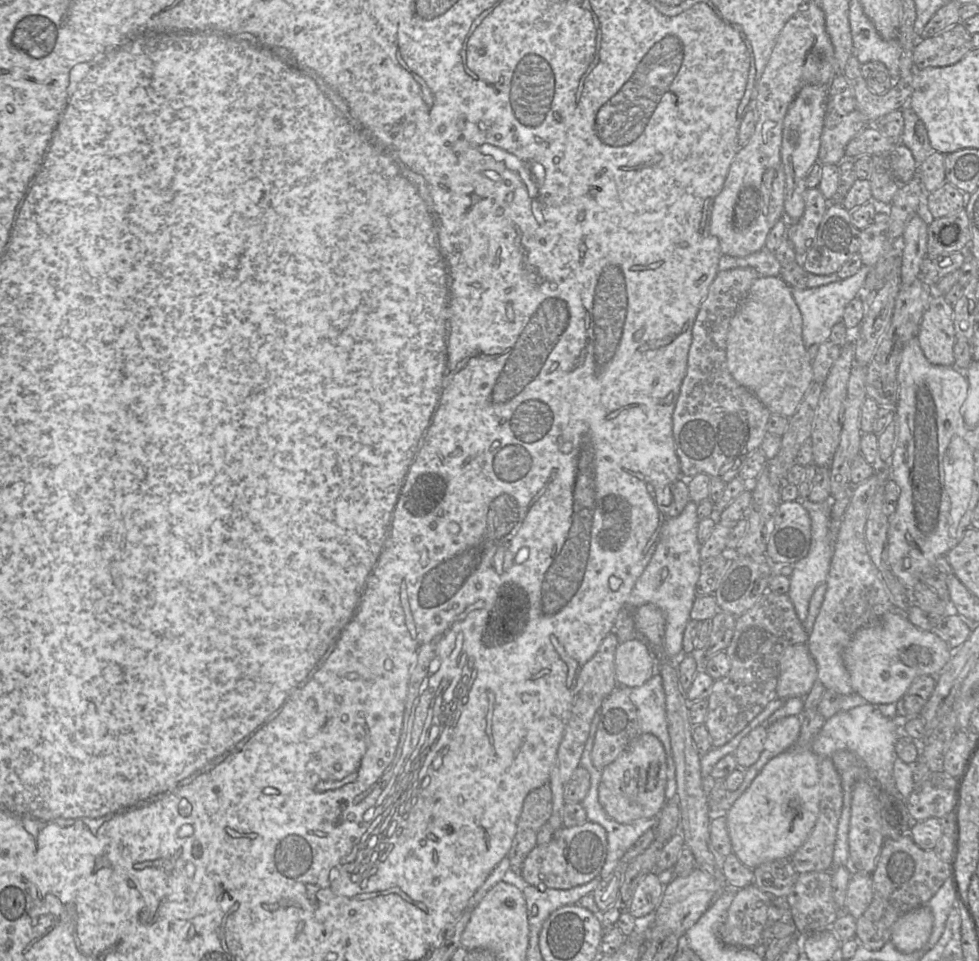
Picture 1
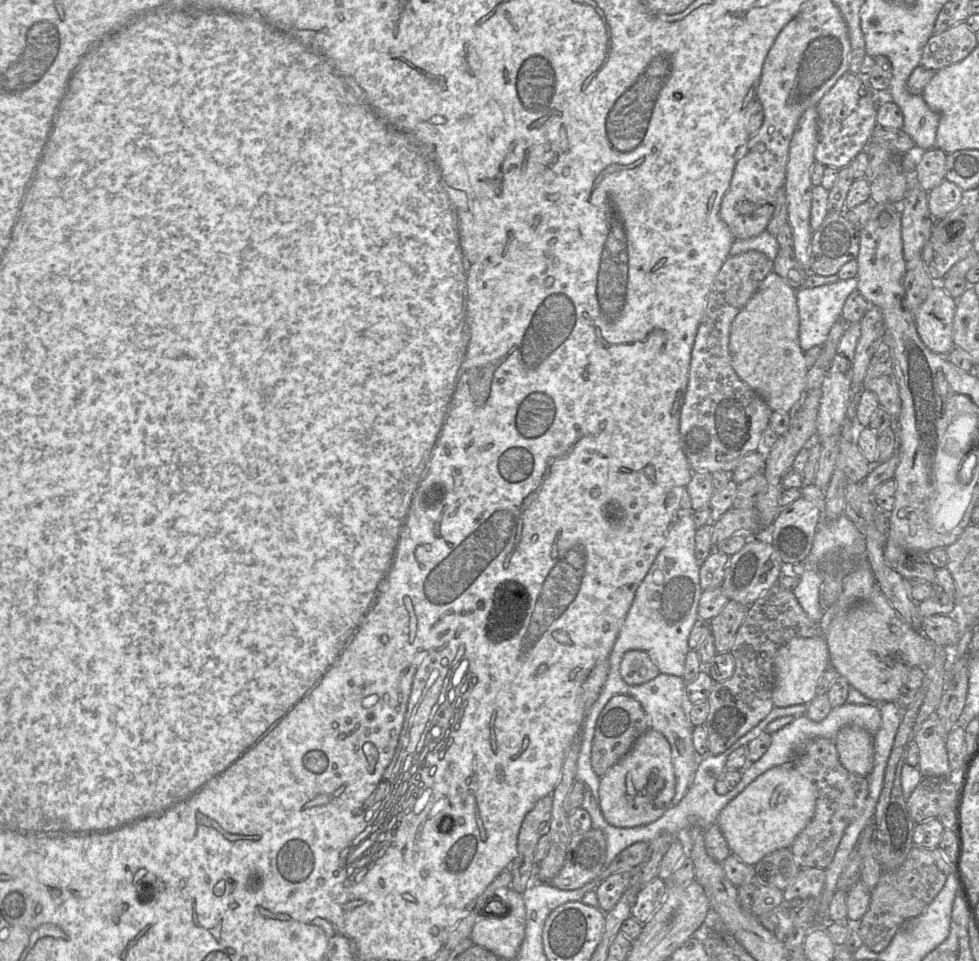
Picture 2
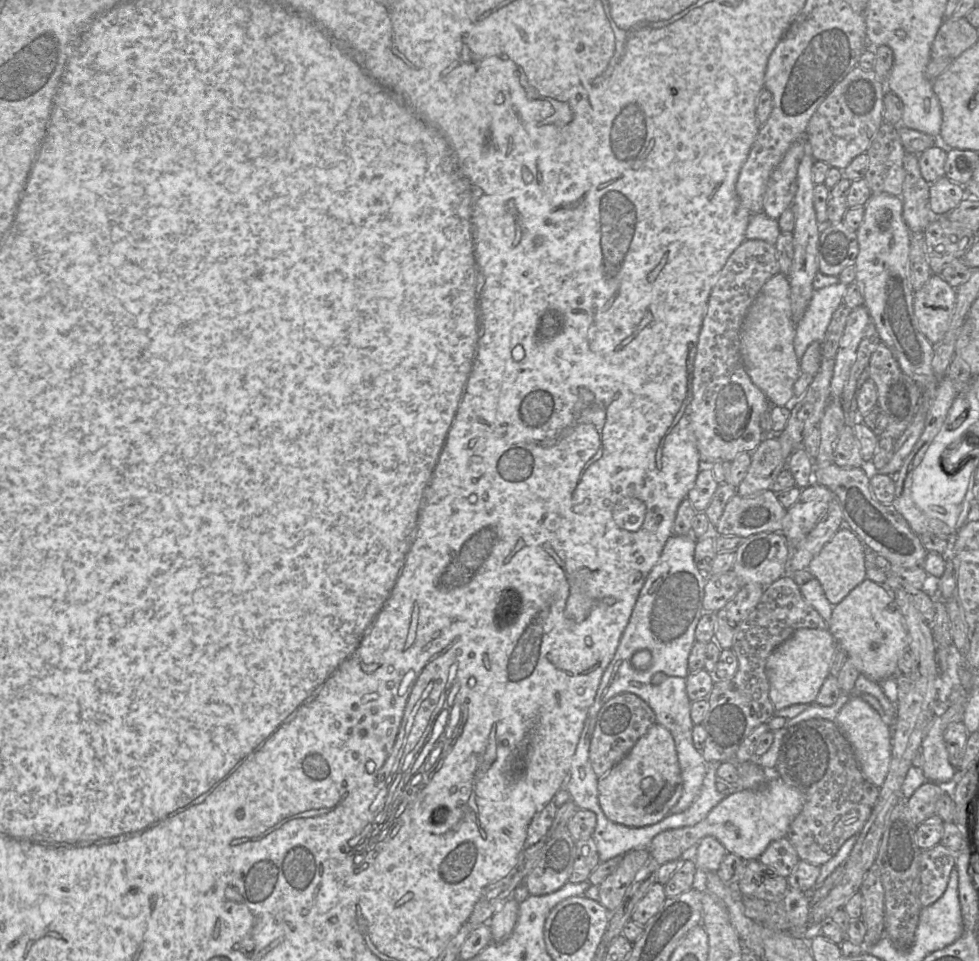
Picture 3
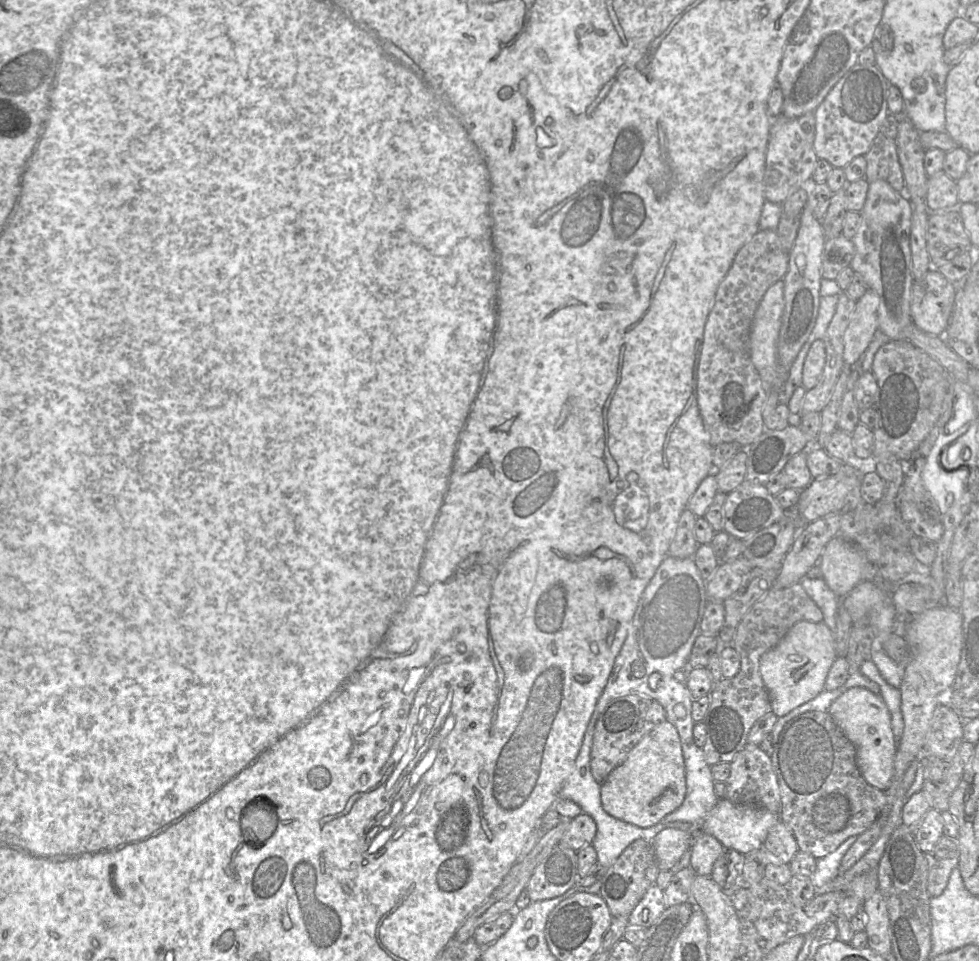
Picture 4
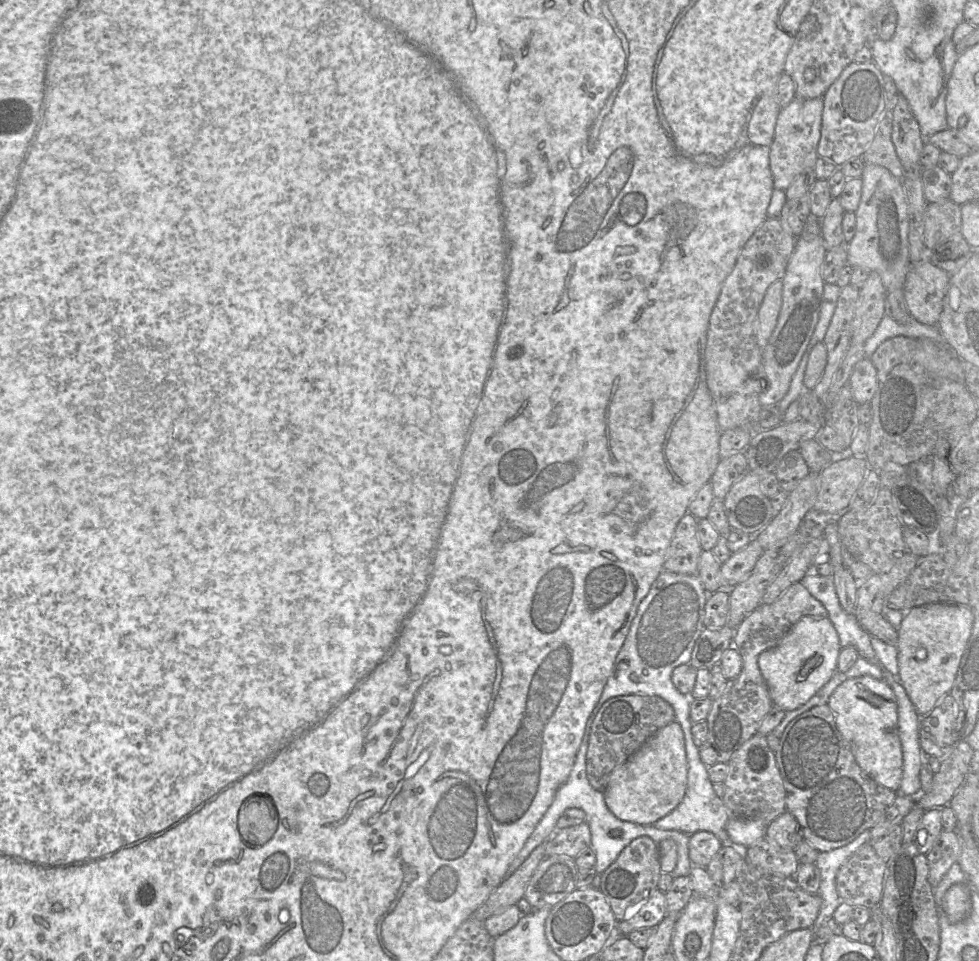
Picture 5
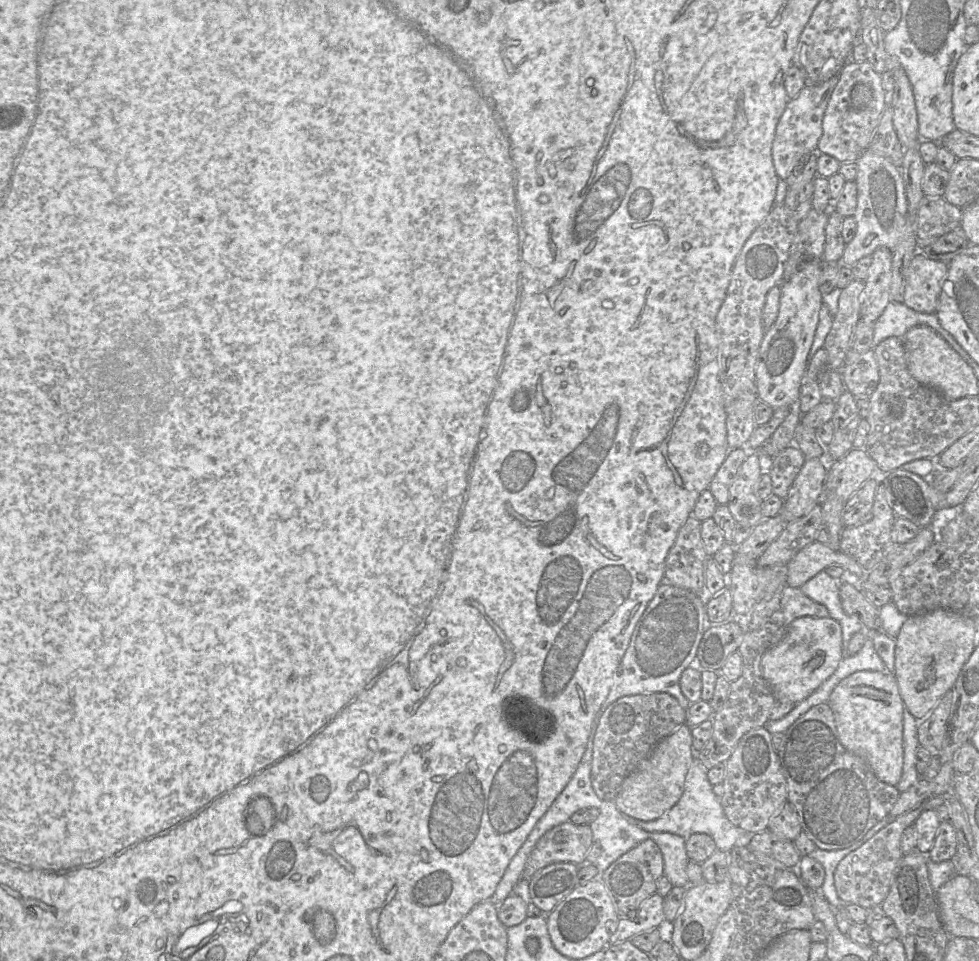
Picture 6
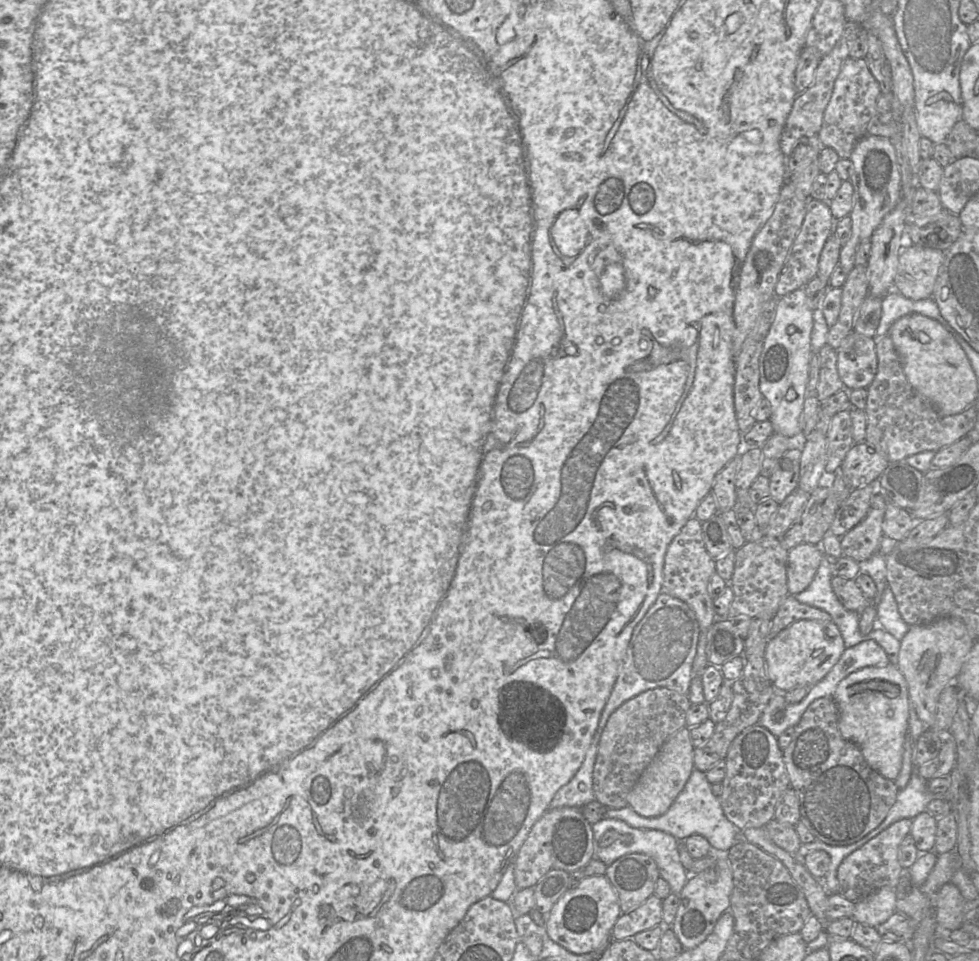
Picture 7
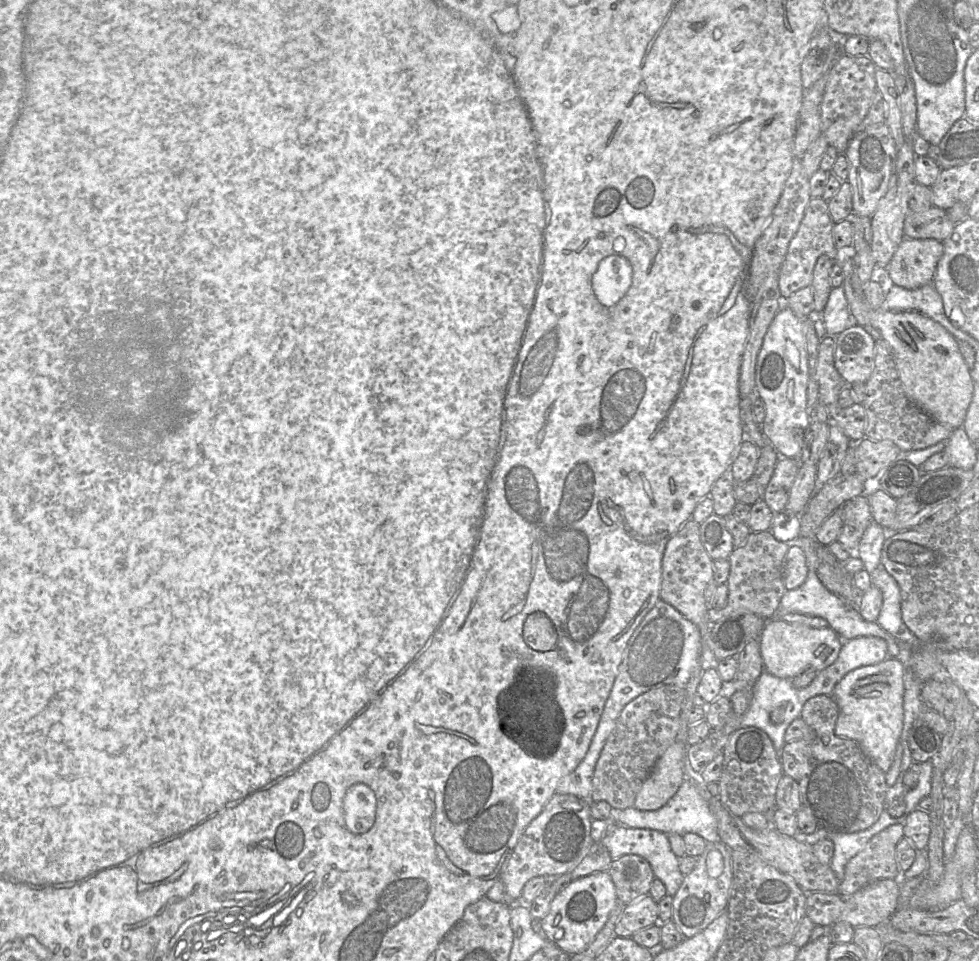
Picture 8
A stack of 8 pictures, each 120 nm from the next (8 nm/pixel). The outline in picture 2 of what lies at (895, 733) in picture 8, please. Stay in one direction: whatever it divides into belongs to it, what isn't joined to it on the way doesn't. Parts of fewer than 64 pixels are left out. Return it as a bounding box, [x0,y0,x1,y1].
[834,726,874,777]

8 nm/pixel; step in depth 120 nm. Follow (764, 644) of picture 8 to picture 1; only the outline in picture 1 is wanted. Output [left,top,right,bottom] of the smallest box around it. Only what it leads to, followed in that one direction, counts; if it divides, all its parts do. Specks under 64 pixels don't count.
[777,644,817,697]

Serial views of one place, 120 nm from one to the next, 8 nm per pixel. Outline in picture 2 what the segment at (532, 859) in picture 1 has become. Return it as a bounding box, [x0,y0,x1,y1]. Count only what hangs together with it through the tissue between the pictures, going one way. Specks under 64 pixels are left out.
[550,828,606,890]

